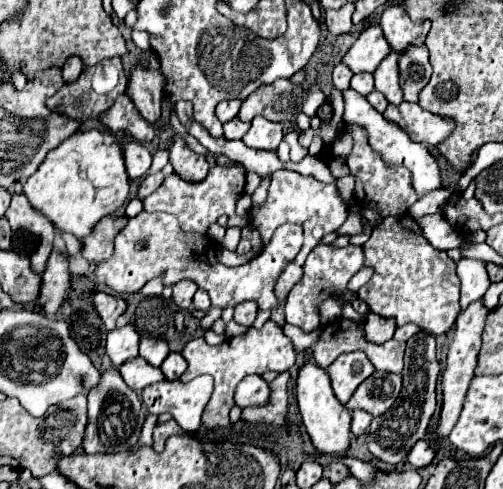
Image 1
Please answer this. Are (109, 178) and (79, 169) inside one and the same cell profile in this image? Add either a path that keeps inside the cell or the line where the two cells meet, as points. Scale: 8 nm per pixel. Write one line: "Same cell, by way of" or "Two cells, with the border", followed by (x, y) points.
Same cell, by way of (97, 164)

